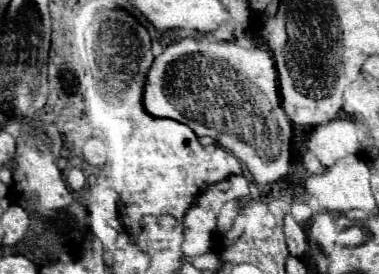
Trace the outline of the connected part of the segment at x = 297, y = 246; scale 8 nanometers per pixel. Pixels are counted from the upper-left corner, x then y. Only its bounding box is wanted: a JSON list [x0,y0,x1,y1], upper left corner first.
[284,214,308,257]

